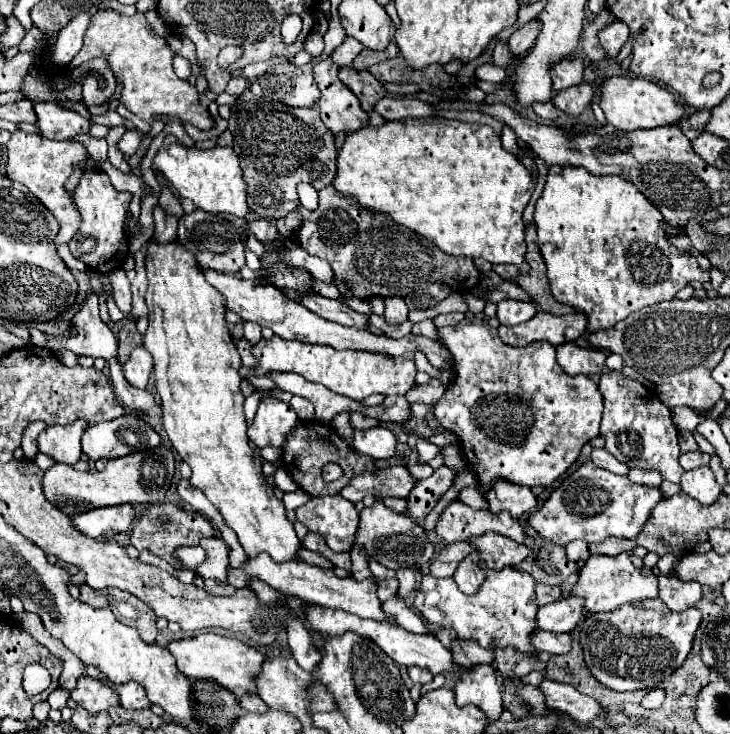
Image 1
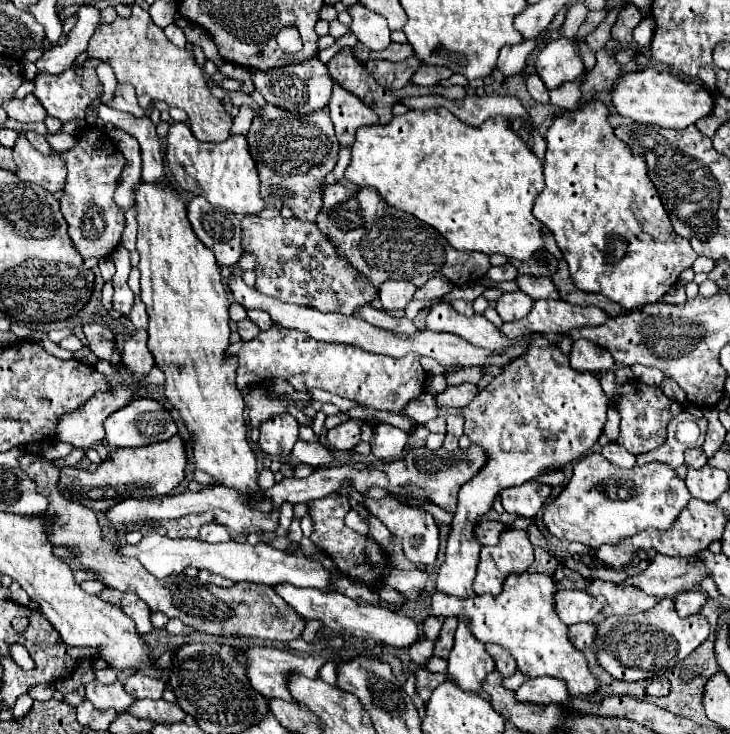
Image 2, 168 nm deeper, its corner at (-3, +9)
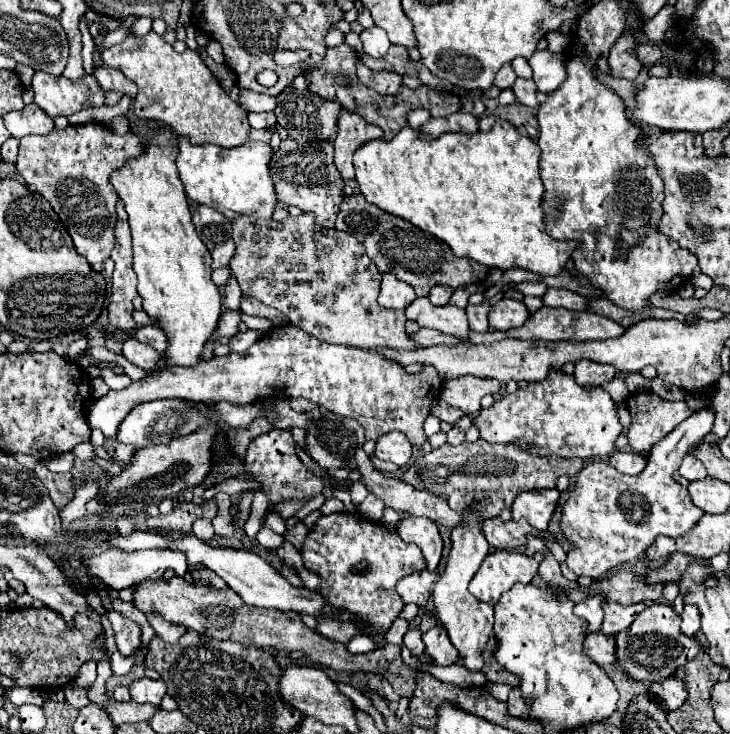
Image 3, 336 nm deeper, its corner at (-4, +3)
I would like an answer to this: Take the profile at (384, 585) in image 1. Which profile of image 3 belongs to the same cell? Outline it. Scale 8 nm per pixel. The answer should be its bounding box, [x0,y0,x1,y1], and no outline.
[396,569,438,607]

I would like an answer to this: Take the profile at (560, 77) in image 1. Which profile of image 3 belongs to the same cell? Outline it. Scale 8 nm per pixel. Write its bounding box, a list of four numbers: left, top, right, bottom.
[528,51,566,93]

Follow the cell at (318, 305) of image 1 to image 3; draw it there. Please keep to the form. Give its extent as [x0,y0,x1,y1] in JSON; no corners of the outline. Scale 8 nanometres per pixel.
[410,329,464,347]

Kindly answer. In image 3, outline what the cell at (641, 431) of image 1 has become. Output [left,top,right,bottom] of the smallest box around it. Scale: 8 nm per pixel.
[626,393,692,453]

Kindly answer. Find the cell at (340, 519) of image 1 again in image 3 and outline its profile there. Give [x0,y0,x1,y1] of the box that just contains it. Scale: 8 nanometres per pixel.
[300,513,426,645]

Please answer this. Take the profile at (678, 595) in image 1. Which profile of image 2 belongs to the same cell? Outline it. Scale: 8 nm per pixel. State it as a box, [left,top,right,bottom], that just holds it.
[675,589,707,617]

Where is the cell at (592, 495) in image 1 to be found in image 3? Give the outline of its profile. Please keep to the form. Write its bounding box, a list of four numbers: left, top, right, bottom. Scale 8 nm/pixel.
[560,407,712,579]

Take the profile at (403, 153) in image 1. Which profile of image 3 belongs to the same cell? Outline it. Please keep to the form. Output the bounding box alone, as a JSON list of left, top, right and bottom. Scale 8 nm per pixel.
[354,121,576,275]

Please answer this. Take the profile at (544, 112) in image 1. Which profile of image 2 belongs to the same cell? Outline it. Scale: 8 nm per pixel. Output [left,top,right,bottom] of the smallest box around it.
[527,75,549,103]

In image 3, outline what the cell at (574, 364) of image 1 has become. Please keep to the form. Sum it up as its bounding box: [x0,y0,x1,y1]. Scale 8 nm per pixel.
[574,359,616,387]

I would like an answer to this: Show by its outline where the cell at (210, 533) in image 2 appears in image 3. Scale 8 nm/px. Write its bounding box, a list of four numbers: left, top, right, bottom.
[194,519,214,541]

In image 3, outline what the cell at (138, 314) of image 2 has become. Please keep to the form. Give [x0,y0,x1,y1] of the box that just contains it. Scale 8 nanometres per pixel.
[136,327,168,355]

